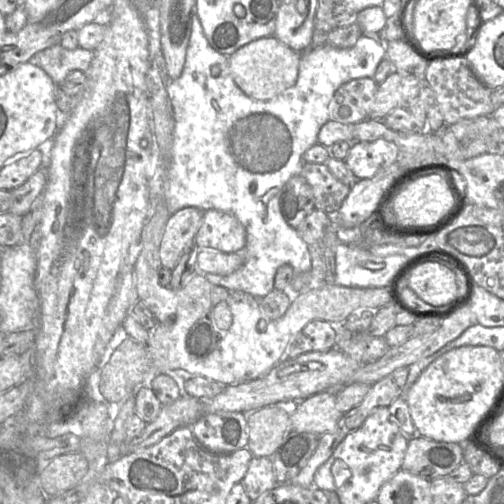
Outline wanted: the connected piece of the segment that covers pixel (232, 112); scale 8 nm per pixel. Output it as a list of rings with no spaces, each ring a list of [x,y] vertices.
[[[193,14],[184,68],[178,79],[167,83],[174,130],[171,157],[166,163],[163,199],[170,214],[185,207],[196,207],[202,211],[219,210],[233,214],[245,227],[243,264],[228,275],[203,274],[213,286],[223,286],[230,292],[245,292],[260,300],[274,289],[275,274],[281,265],[291,265],[295,274],[311,270],[309,245],[285,221],[280,209],[280,192],[299,173],[304,153],[318,143],[321,127],[330,120],[329,104],[336,90],[353,79],[373,78],[384,58],[386,43],[380,40],[380,34],[362,33],[351,48],[324,45],[306,50],[300,53],[295,85],[271,100],[254,100],[236,85],[230,72],[229,57],[210,46],[198,17]]]

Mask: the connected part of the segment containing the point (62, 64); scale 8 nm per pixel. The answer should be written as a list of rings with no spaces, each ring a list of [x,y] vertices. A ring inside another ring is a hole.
[[[58,43],[38,52],[30,62],[43,69],[55,84],[61,84],[74,70],[85,73],[92,60],[93,51],[80,47],[68,50]]]

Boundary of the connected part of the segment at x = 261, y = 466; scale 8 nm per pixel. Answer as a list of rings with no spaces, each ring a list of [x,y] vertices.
[[[253,457],[242,484],[252,502],[274,489],[278,484],[271,458]]]

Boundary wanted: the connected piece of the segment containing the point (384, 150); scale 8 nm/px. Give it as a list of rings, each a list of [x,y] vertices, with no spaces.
[[[386,140],[355,141],[344,162],[356,180],[369,179],[394,164],[398,152],[398,147]]]

